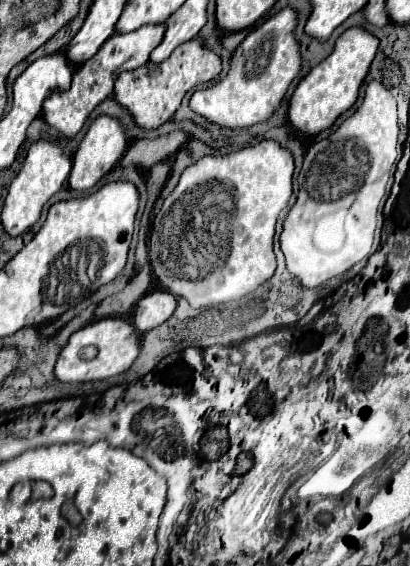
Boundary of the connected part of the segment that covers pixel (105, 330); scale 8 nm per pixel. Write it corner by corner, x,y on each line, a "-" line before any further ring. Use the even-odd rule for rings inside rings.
103,318
97,322
89,322
87,326
79,328
69,342
65,344
65,348
61,350
57,364
55,364
55,376
61,382
95,382
95,380
105,380
117,374
123,374
125,370
129,370
129,366
135,362
139,354
139,336
133,330
133,326
123,320
123,318
-
83,346
95,346
97,348
97,356
93,360
81,360
79,358
79,350

